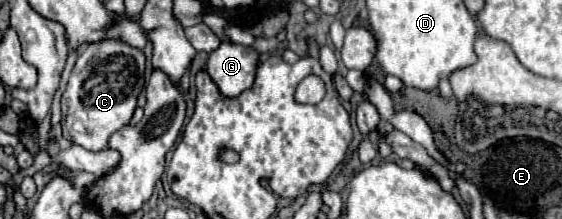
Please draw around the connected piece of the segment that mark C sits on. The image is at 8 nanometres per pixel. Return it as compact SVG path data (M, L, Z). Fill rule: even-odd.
M102 39L82 49L62 97L62 133L68 141L102 151L110 133L128 125L144 87L144 51L120 39Z

